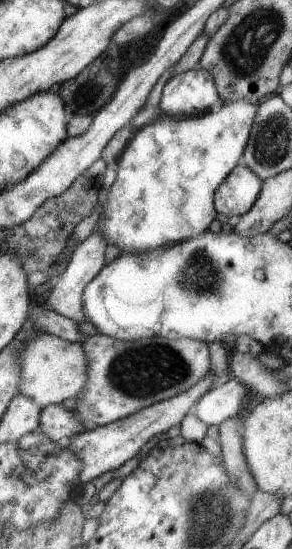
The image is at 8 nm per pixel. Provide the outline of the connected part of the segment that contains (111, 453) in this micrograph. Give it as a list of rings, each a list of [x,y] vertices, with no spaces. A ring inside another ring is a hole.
[[[209,371],[207,377],[201,379],[201,382],[195,383],[193,387],[189,387],[188,391],[183,391],[180,395],[155,403],[153,406],[137,411],[136,414],[129,415],[128,418],[119,422],[113,422],[93,430],[84,430],[77,433],[75,437],[71,437],[67,447],[84,464],[83,470],[80,472],[80,485],[85,485],[109,471],[117,470],[125,462],[135,458],[141,447],[153,437],[167,432],[181,423],[183,417],[188,415],[196,404],[211,391],[214,375],[214,371]]]

